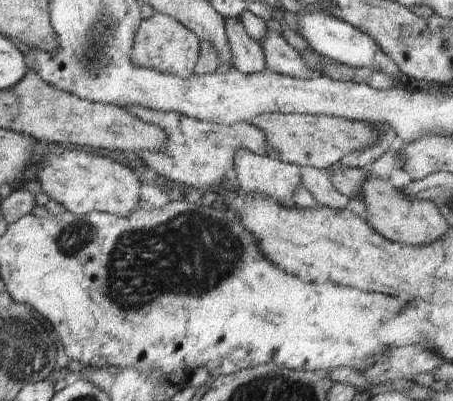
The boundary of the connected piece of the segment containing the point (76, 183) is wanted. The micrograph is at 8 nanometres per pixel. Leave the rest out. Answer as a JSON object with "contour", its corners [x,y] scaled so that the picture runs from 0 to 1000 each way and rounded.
{"contour":[[[113,374],[93,389],[91,409],[79,424],[79,451],[91,461],[91,479],[108,496],[135,506],[148,529],[190,534],[221,526],[278,541],[302,519],[302,506],[311,499],[307,471],[313,456],[305,439],[238,389],[208,389],[181,374],[148,374],[126,387]]]}

